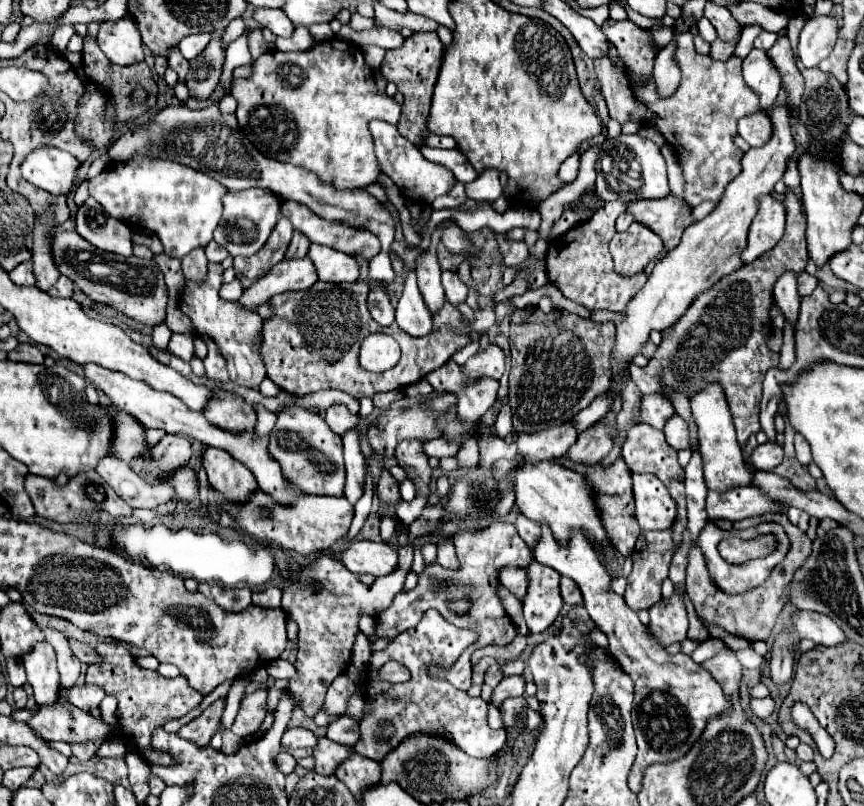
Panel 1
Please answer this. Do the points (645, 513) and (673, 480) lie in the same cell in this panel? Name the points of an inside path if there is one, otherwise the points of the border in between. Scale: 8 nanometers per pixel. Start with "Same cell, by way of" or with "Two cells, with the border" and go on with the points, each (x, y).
Two cells, with the border (652, 475), (655, 475), (658, 479), (662, 480), (662, 483), (666, 484), (666, 489), (670, 492), (671, 498), (674, 499), (677, 507)

